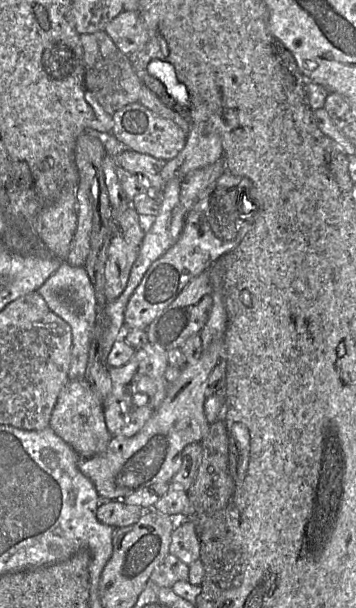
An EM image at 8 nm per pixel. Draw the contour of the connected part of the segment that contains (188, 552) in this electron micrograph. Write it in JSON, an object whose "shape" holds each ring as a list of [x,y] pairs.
{"shape":[[[190,518],[178,519],[172,532],[169,553],[190,565],[200,559],[200,547],[196,523]]]}

